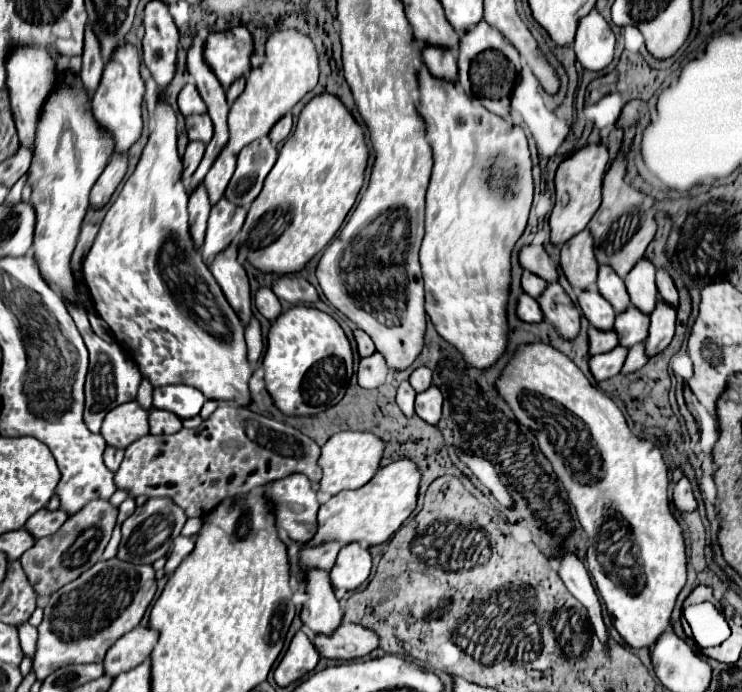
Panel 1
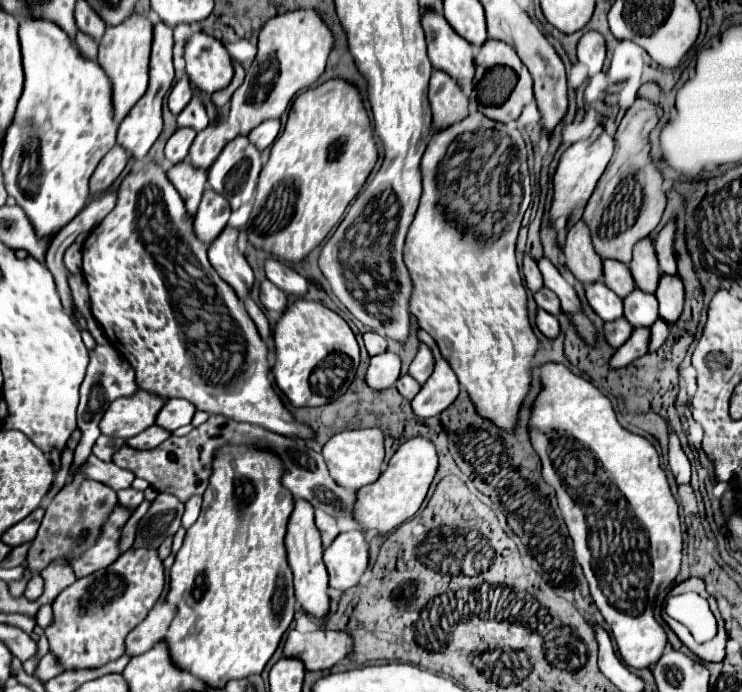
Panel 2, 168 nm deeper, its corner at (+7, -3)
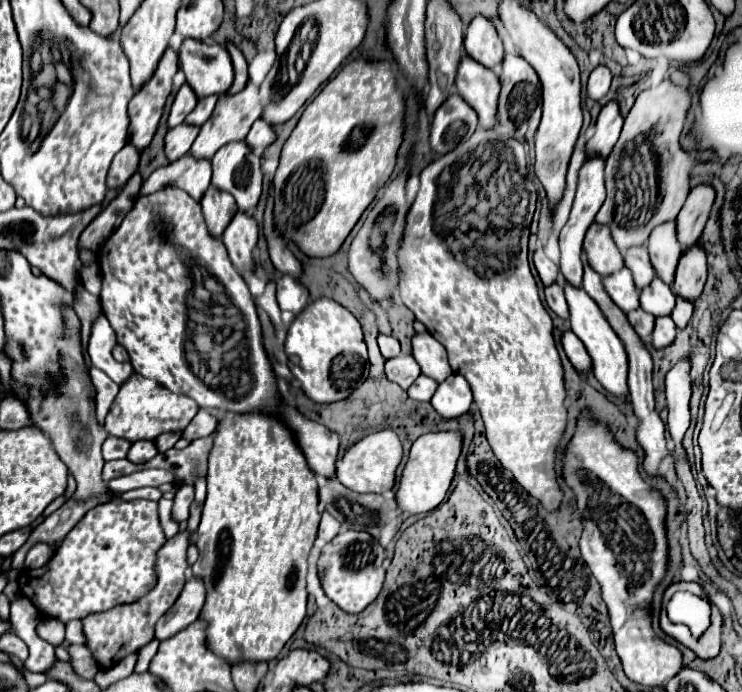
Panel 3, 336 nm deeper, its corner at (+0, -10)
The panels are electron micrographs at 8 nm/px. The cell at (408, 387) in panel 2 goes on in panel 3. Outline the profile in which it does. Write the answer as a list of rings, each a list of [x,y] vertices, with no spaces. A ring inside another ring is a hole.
[[[421,374],[421,376],[419,376],[419,378],[409,386],[407,394],[409,394],[413,400],[427,402],[427,400],[431,400],[431,396],[435,394],[435,390],[437,390],[437,382]]]

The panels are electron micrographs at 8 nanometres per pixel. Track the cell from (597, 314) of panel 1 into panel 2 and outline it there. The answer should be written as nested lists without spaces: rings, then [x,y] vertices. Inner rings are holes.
[[[602,281],[598,283],[588,283],[586,285],[586,297],[592,309],[604,319],[604,321],[614,321],[616,317],[624,315],[624,305],[622,297],[616,297],[612,289],[608,289]]]

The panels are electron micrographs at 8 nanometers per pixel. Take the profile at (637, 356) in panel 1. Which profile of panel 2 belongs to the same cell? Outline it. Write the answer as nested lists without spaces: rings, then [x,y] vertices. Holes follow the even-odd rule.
[[[662,317],[652,325],[652,339],[650,339],[650,351],[656,351],[668,337],[670,333],[670,323],[664,321]]]

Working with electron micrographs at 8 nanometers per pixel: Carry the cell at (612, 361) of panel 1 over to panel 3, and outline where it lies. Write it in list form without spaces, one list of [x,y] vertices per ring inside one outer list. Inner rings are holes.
[[[663,316],[659,320],[655,320],[655,330],[653,330],[653,348],[655,350],[663,350],[667,348],[673,340],[675,340],[677,328],[673,324],[673,320],[669,316]]]

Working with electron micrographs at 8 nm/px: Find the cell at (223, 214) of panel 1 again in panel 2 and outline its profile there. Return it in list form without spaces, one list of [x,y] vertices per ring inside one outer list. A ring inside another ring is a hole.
[[[206,189],[204,195],[202,195],[202,201],[200,201],[196,219],[194,219],[194,229],[196,229],[198,239],[206,247],[210,247],[210,243],[226,227],[228,217],[230,217],[228,201],[220,193],[216,193],[212,189]]]

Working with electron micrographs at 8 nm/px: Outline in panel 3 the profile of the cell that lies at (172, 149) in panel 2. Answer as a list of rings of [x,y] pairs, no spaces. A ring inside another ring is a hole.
[[[179,124],[175,128],[169,128],[167,136],[165,136],[165,154],[169,158],[169,162],[179,160],[181,156],[185,156],[191,148],[191,144],[195,142],[199,134],[197,126],[189,126],[189,124]]]

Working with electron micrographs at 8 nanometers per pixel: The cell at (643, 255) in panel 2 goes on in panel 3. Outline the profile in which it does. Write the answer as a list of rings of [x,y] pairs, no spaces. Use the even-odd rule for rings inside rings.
[[[675,222],[657,226],[647,240],[647,250],[655,276],[661,278],[665,284],[671,284],[677,268],[677,260],[683,254],[679,242],[675,240]]]

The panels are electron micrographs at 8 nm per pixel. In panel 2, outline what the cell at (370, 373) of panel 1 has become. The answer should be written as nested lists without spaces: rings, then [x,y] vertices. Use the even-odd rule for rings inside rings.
[[[380,353],[370,359],[366,381],[372,389],[386,389],[392,387],[400,377],[400,357],[396,353]]]

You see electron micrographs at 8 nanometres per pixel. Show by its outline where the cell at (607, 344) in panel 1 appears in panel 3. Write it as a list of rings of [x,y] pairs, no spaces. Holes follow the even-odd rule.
[[[637,308],[635,312],[627,314],[627,320],[629,320],[629,324],[633,326],[633,330],[637,332],[637,336],[643,342],[651,340],[651,332],[653,332],[653,324],[655,324],[653,316],[647,316],[647,312],[643,312],[641,308]]]

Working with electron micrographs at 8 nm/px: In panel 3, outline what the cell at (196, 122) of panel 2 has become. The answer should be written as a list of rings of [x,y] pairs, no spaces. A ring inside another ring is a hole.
[[[207,96],[207,98],[201,98],[199,102],[197,102],[197,106],[195,106],[195,110],[185,118],[185,122],[187,124],[193,124],[193,126],[203,126],[207,120],[209,120],[209,116],[213,114],[213,110],[215,110],[215,106],[217,106],[217,96]]]

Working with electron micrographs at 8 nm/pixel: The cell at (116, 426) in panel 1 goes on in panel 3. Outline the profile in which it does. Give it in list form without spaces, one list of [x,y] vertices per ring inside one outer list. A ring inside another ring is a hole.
[[[133,374],[127,380],[127,384],[121,386],[121,390],[119,390],[119,394],[117,394],[107,418],[105,418],[105,428],[107,428],[109,436],[125,438],[129,442],[155,440],[163,432],[185,428],[193,420],[197,410],[199,410],[199,406],[191,398],[167,392],[167,388],[155,384],[153,380],[147,380],[147,378],[141,378],[139,374]]]

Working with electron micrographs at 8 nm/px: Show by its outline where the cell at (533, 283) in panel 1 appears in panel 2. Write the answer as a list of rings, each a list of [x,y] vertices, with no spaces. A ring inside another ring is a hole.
[[[528,253],[524,255],[524,277],[526,277],[526,287],[528,287],[532,293],[536,293],[536,291],[542,287],[542,283],[544,283],[536,259],[534,259],[532,255],[528,255]]]

